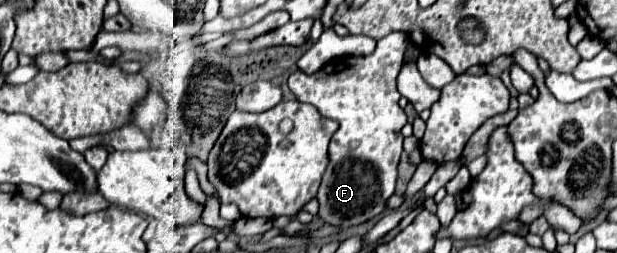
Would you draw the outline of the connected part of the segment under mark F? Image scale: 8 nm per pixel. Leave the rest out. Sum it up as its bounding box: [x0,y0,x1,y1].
[289,31,409,227]

